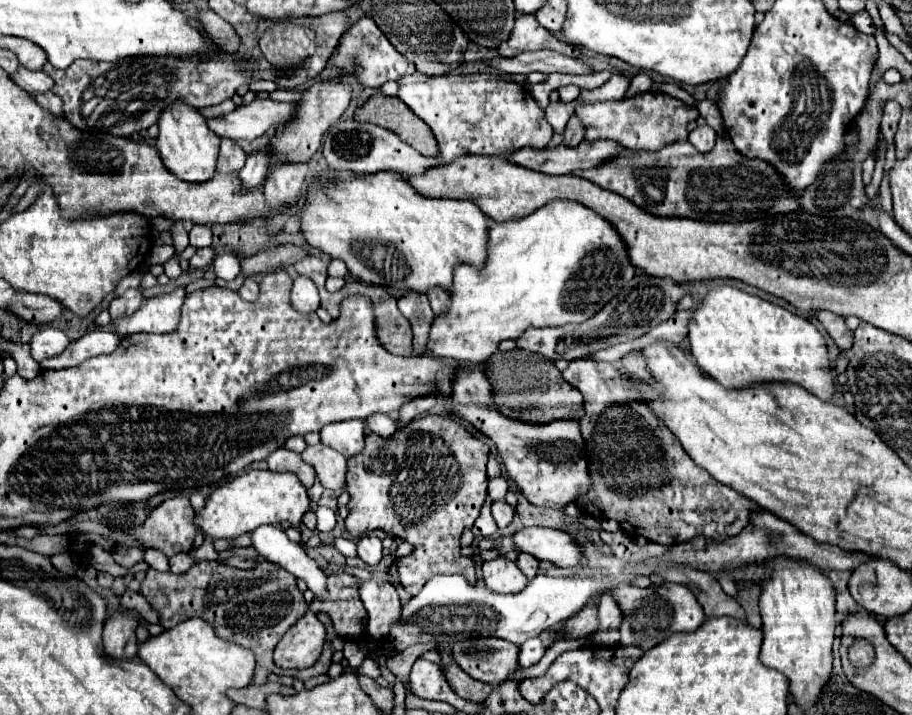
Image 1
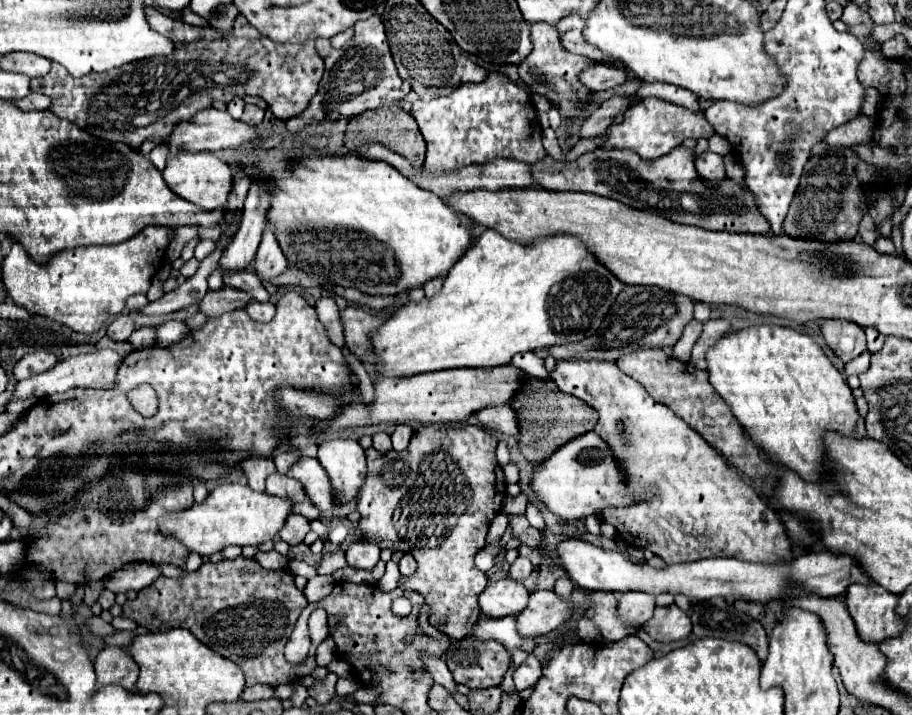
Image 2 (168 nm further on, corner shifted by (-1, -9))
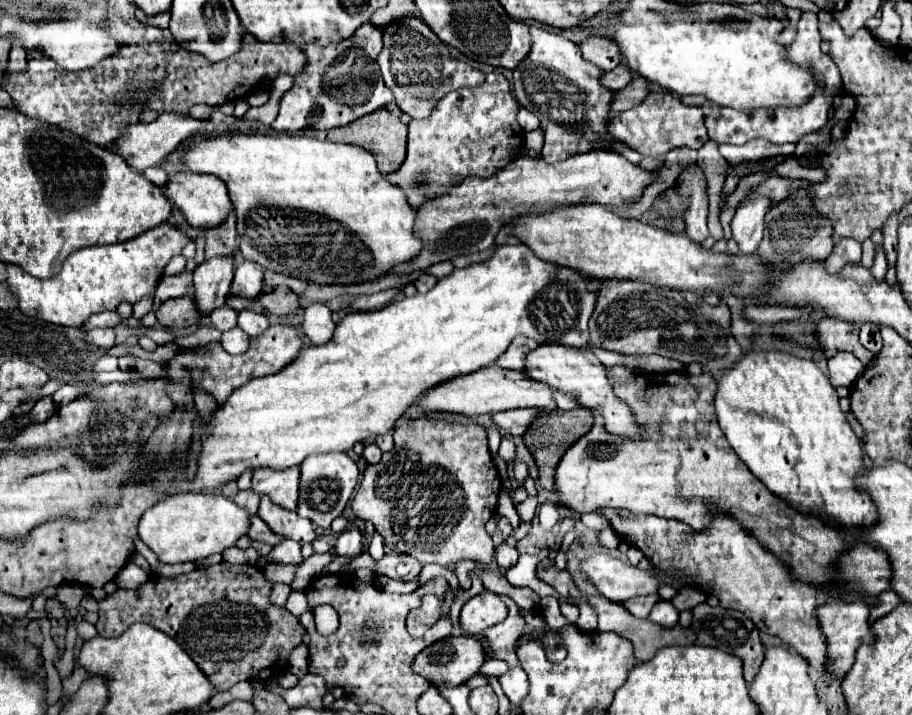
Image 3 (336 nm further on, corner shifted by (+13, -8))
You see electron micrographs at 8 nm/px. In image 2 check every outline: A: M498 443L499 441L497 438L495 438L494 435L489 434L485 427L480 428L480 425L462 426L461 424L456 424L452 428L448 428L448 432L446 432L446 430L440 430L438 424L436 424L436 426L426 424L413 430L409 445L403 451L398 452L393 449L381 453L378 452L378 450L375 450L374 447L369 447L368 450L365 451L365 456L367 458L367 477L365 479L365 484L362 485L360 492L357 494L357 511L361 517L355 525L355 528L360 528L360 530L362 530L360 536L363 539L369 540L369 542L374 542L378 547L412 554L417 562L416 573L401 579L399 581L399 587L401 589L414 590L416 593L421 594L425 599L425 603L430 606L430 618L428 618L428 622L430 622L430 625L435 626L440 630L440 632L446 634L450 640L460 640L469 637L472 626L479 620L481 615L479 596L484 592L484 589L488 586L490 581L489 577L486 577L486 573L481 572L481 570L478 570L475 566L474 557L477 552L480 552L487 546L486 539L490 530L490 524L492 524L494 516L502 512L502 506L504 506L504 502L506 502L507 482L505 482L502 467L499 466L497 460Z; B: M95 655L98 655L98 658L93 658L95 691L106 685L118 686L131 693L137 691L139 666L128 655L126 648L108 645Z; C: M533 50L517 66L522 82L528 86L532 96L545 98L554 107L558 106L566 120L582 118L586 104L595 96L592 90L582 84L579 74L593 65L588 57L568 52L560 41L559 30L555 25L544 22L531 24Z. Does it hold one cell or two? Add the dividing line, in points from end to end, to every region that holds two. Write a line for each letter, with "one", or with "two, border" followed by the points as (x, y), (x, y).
A: one
B: one
C: one

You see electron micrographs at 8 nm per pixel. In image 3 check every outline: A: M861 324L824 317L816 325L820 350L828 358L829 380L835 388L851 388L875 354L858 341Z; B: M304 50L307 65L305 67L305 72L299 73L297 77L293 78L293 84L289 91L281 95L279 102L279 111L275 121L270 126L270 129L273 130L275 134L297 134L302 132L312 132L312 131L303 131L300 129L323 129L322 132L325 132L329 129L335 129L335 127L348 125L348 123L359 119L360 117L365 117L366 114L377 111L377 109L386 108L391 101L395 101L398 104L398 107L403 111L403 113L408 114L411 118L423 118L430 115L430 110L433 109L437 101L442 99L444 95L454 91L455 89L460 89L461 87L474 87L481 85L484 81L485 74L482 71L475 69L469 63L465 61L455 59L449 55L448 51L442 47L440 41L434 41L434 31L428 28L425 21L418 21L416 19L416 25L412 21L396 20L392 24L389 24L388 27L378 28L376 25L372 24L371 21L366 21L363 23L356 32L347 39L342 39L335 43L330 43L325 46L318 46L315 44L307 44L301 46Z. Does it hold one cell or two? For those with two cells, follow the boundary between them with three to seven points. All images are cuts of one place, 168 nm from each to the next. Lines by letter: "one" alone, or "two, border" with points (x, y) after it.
A: two, border (828, 358), (839, 350), (847, 350), (864, 366)
B: two, border (381, 28), (382, 47), (376, 59), (381, 79), (391, 90), (393, 100)

